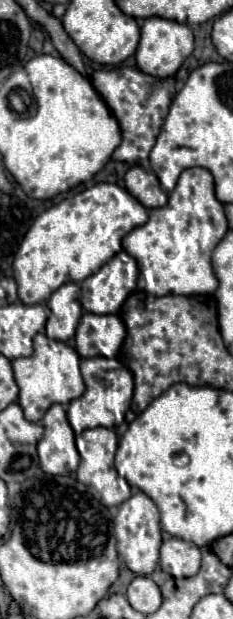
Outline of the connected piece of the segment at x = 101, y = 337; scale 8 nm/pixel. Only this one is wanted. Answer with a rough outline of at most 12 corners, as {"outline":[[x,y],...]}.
{"outline":[[83,313],[75,349],[119,355],[125,327],[117,315]]}

